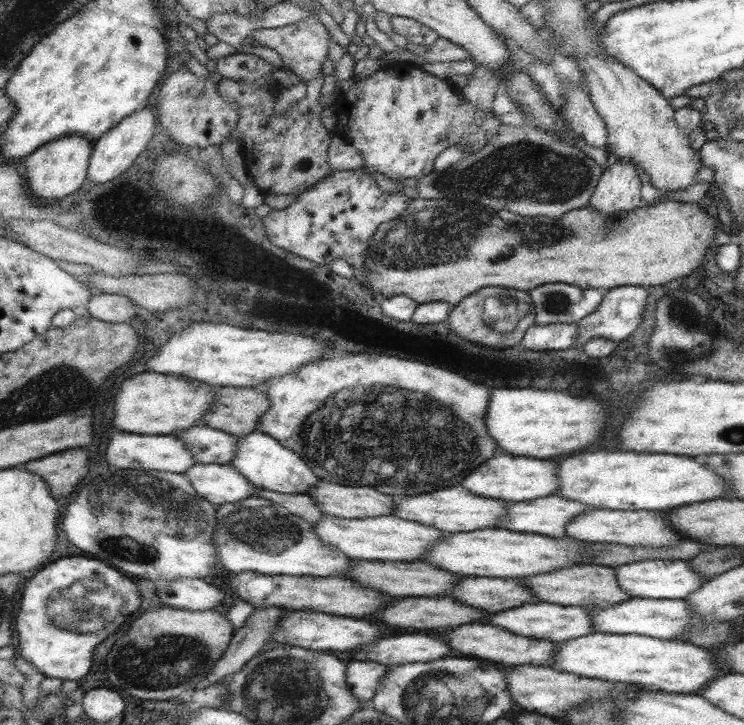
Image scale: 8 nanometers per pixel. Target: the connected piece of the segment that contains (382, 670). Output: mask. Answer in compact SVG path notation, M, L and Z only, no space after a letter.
M359 660L351 661L346 665L346 680L352 694L361 702L370 703L376 696L377 689L380 688L381 681L385 678L385 673L389 672L389 667L379 662L359 662Z

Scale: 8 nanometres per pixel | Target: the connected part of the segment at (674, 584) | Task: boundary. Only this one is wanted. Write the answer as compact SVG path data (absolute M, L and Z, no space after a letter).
M671 558L639 560L613 568L618 585L625 594L633 598L652 598L653 600L681 600L696 592L707 579L697 574L688 562Z

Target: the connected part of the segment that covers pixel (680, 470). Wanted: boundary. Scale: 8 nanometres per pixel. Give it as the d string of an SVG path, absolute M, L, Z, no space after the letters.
M585 452L581 456L569 456L569 458L562 458L557 460L557 478L561 480L561 490L557 490L555 496L561 498L573 498L577 502L585 502L587 507L593 509L609 509L609 510L622 510L622 511L638 511L638 510L651 510L651 511L667 511L669 509L681 508L683 504L691 504L691 502L711 501L715 498L723 498L723 484L725 480L719 480L715 474L715 470L709 470L709 466L705 466L703 462L695 462L693 458L681 458L681 456L673 456L673 454L635 454L635 452Z

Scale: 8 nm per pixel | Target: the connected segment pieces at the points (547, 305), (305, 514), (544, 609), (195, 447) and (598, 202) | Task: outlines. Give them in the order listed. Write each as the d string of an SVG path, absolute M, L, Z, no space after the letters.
M548 283L545 285L537 286L528 292L531 300L533 310L535 312L535 324L576 324L582 321L589 314L596 311L604 299L604 290L593 288L581 288L572 286L569 283Z
M258 488L257 497L269 499L273 504L285 507L289 514L297 515L297 518L303 518L305 522L317 523L323 517L323 510L315 506L313 498L307 494L278 493Z
M540 601L525 603L525 606L493 614L489 618L489 624L501 626L501 630L509 630L511 634L525 634L525 638L541 638L541 640L551 640L551 642L563 642L569 638L579 638L579 636L597 631L592 615L586 609Z
M202 424L174 434L193 452L196 463L227 465L237 454L237 437Z
M611 158L610 164L603 170L601 179L588 206L603 215L631 212L639 206L639 176L631 163L621 158Z

